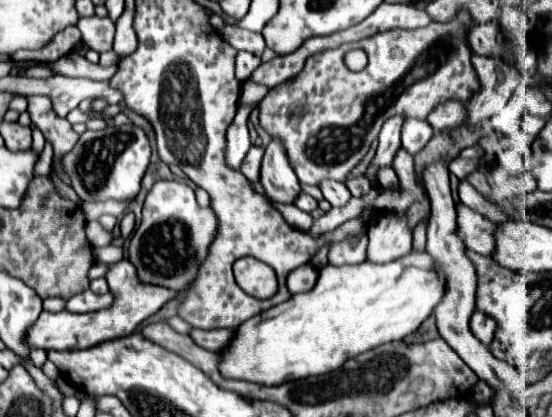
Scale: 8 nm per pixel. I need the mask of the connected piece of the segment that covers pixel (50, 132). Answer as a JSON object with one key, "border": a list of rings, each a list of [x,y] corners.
{"border":[[[29,96],[29,114],[33,124],[45,134],[45,140],[53,146],[53,172],[61,182],[71,186],[69,176],[63,170],[63,156],[73,150],[73,146],[79,142],[79,134],[73,130],[73,126],[65,120],[53,114],[53,106],[49,98],[45,96]]]}

